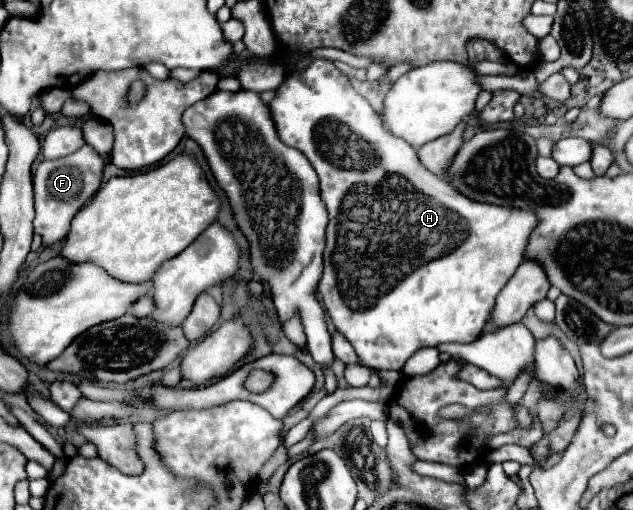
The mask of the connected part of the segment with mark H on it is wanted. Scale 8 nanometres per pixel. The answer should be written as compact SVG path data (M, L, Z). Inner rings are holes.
M313 60L311 66L303 72L293 72L285 78L285 82L277 88L275 100L269 104L273 112L273 120L277 124L277 132L281 140L297 150L301 150L311 166L315 168L319 180L321 180L321 198L327 206L329 212L329 226L327 226L327 246L323 252L323 276L319 280L317 292L325 304L325 310L335 324L337 332L341 332L355 348L359 354L361 362L369 368L375 370L395 370L401 371L405 362L412 354L423 347L436 347L441 342L463 342L469 344L479 338L483 332L485 324L491 318L491 312L495 308L495 298L503 290L503 286L509 282L509 278L515 274L517 266L525 258L525 248L529 244L531 232L537 228L539 218L529 210L521 208L511 208L511 206L495 206L495 204L485 204L485 202L475 202L461 192L457 192L453 186L445 184L445 180L429 174L429 170L417 160L417 154L413 146L409 146L405 140L397 138L391 134L385 126L381 116L371 108L371 104L359 96L349 78L341 74L331 60Z

